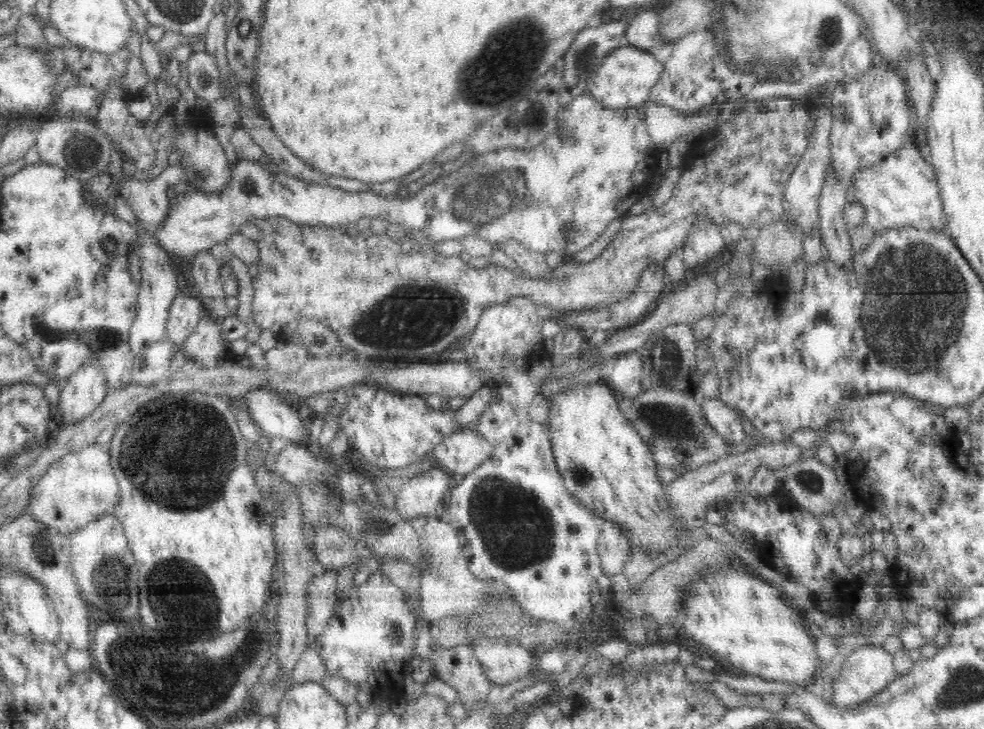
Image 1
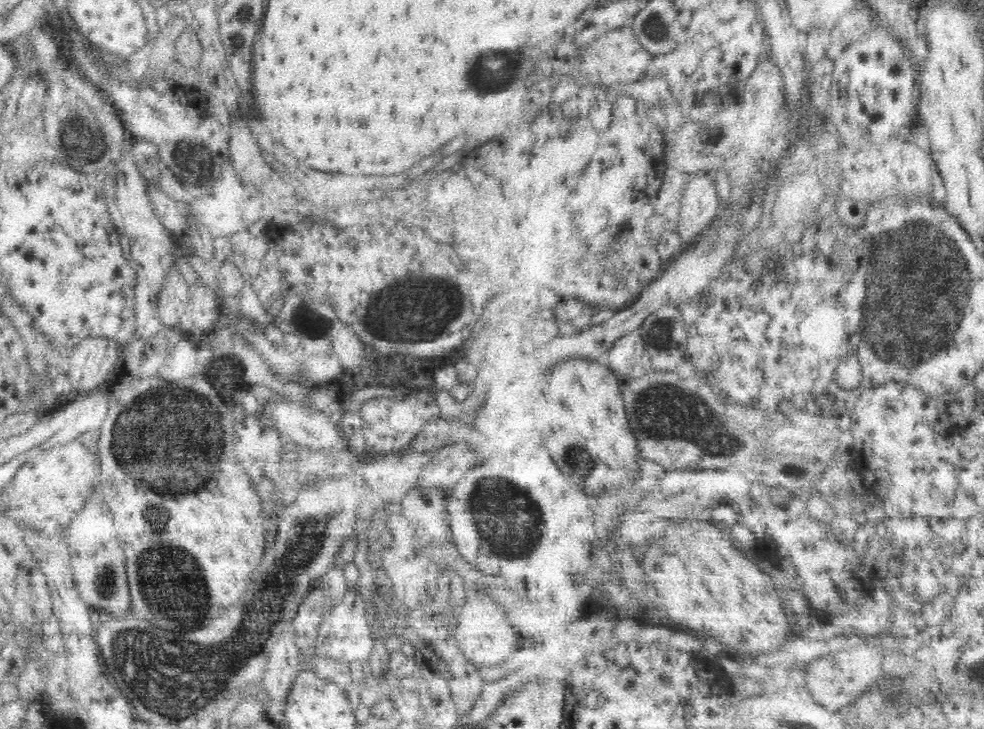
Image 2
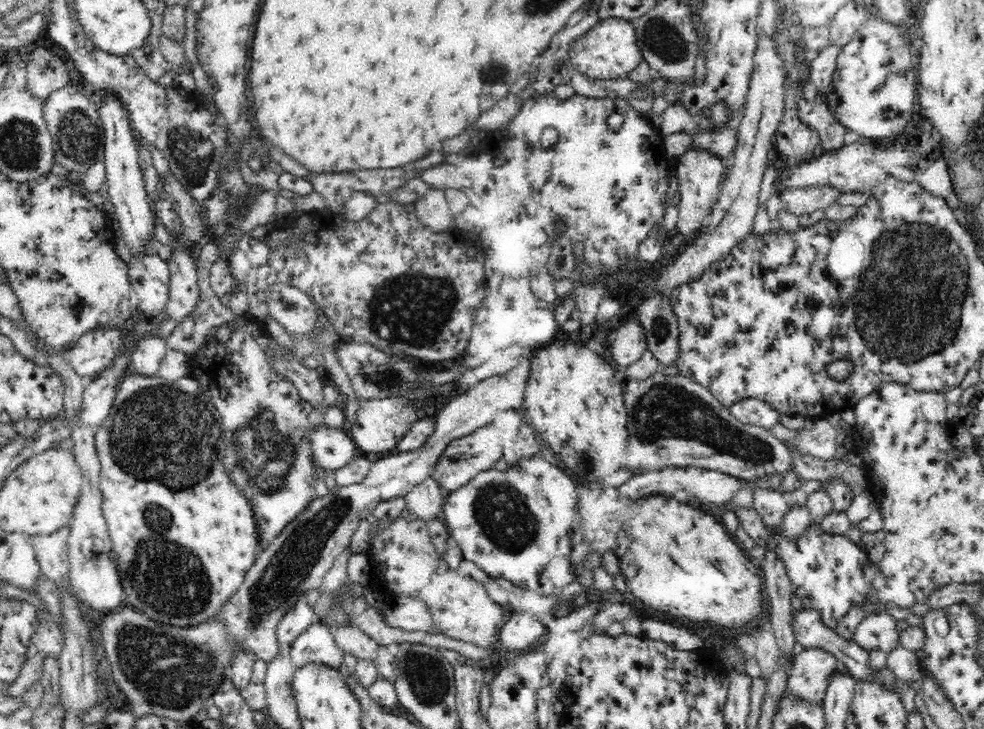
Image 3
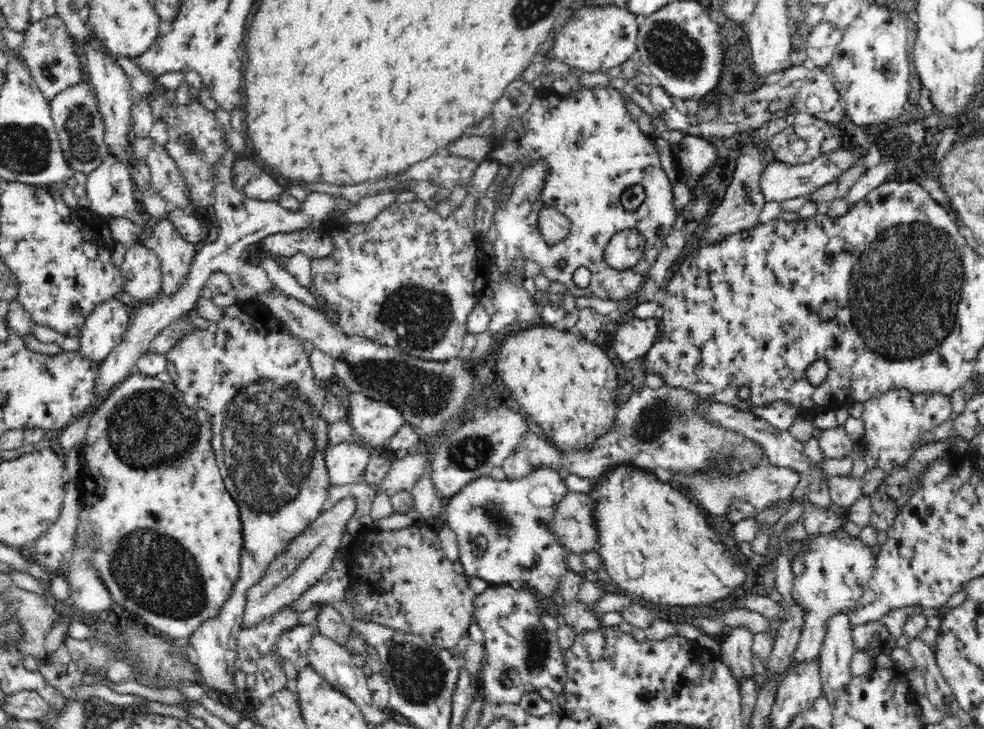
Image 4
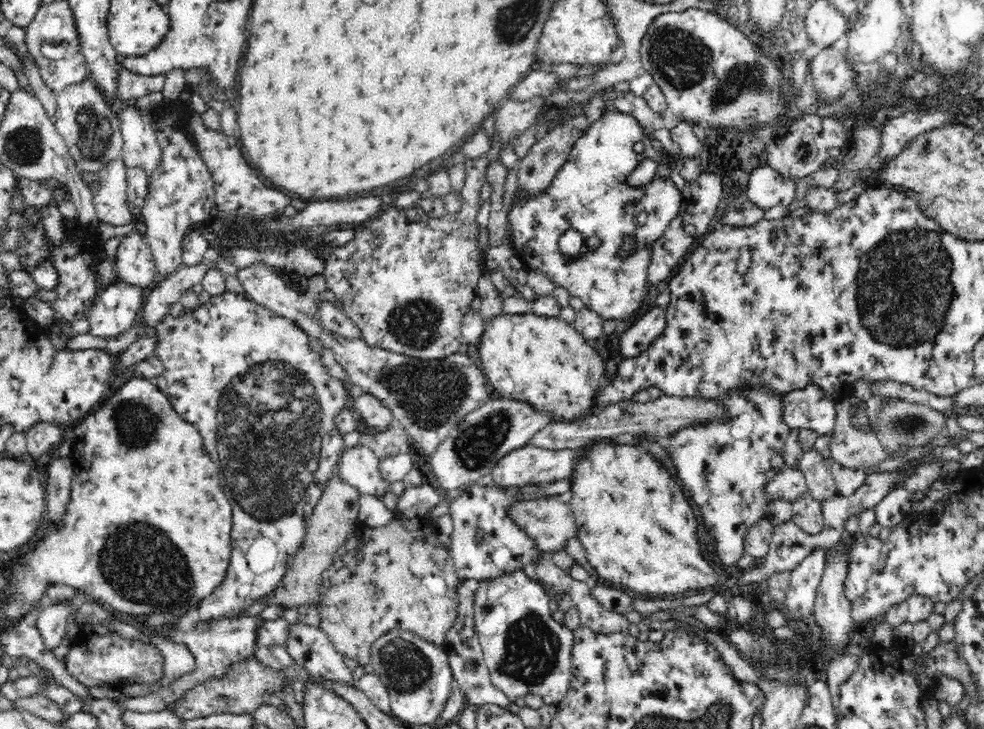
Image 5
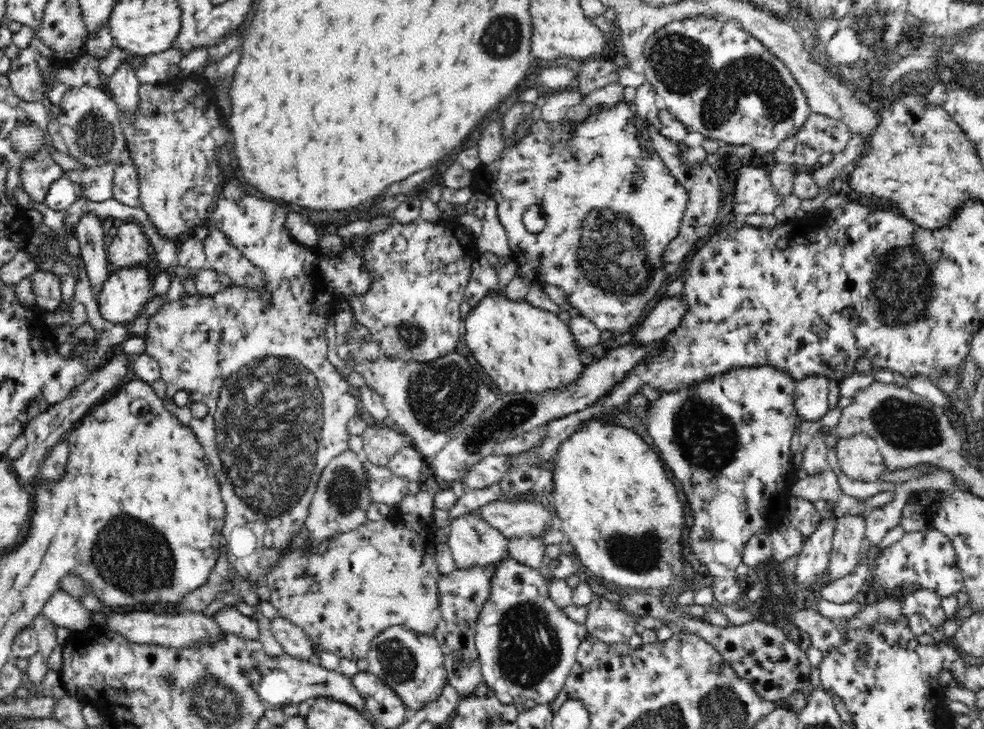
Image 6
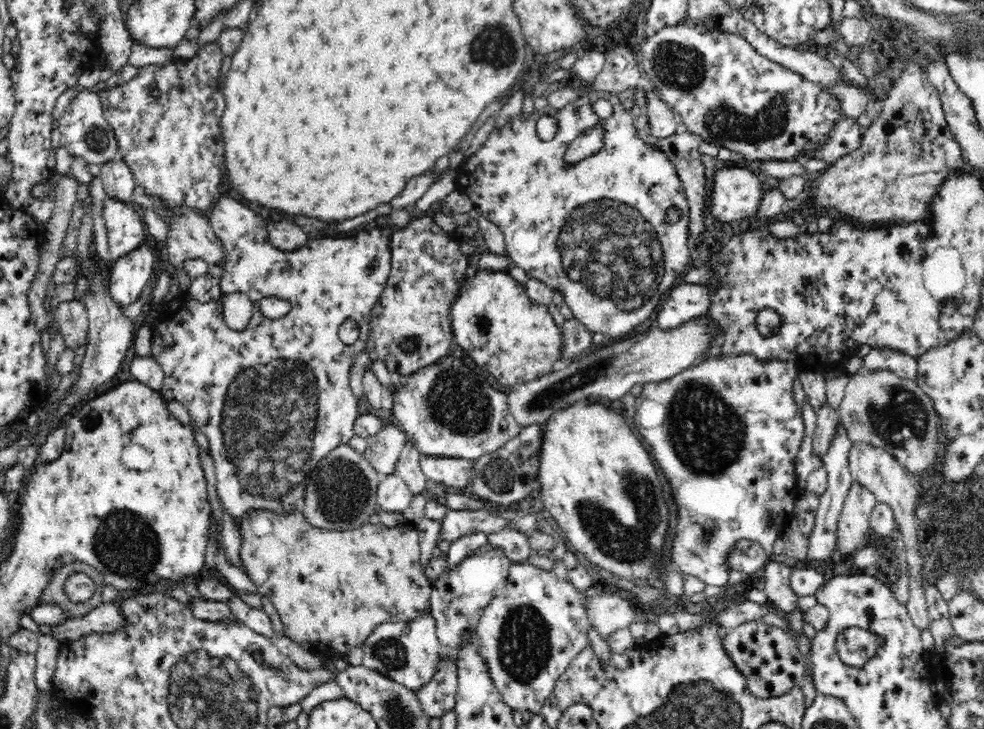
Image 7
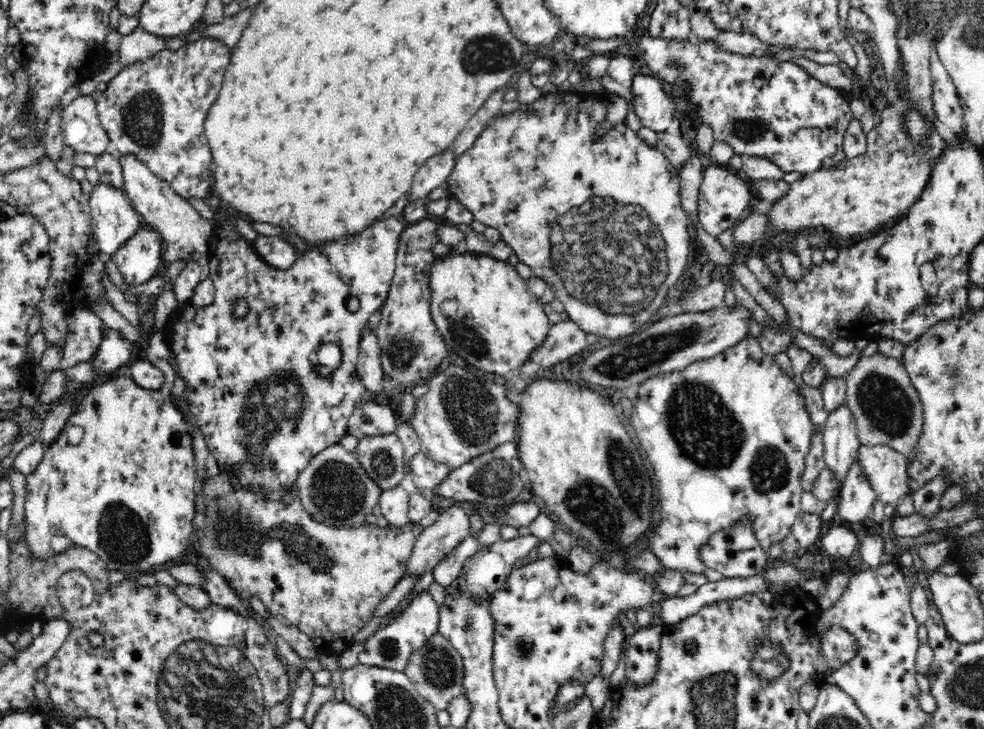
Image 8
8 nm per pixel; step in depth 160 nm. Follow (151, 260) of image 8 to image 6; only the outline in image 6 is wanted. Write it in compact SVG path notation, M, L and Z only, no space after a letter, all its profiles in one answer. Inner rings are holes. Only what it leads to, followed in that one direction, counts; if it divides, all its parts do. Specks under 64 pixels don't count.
M146 266L112 269L96 300L102 318L110 324L132 324L152 298L151 284Z

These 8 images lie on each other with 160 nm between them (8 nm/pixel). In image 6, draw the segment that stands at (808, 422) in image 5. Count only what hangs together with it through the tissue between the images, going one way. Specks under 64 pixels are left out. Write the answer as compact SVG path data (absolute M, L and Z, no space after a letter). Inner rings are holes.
M810 376L795 384L793 407L798 418L806 422L820 422L828 412L828 380Z

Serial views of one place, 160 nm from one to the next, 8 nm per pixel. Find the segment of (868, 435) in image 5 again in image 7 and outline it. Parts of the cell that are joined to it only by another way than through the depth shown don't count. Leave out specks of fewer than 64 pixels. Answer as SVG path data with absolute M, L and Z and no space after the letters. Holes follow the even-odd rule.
M856 441L851 443L847 452L848 468L851 477L858 484L861 484L864 489L868 489L872 494L875 494L877 502L884 502L892 506L895 520L900 526L900 533L905 545L903 556L907 563L907 573L909 580L910 596L907 606L907 612L910 619L914 622L918 631L929 628L928 606L926 605L926 594L924 588L924 580L922 577L923 561L919 554L918 547L918 530L921 521L916 514L918 508L917 498L918 489L920 488L918 479L914 473L907 470L894 459L891 454L885 449L876 445ZM915 476L915 477L914 477Z

